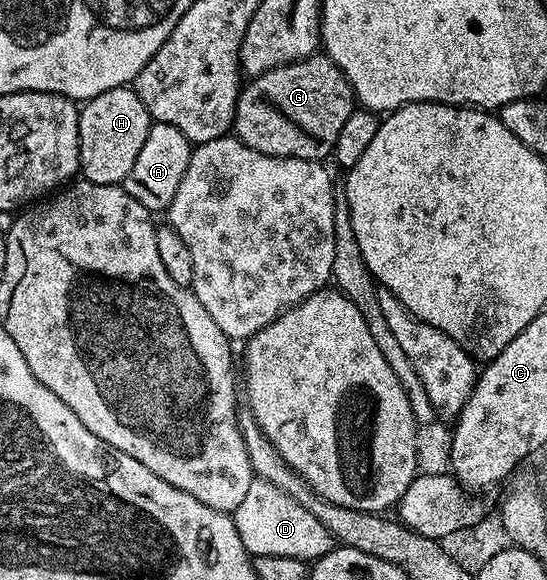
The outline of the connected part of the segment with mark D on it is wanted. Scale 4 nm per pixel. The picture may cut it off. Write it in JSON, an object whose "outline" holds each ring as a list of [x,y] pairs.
{"outline":[[[252,477],[249,492],[245,492],[245,500],[237,504],[233,517],[237,536],[241,536],[241,544],[245,544],[252,556],[293,556],[310,564],[333,549],[331,533],[311,512],[301,508],[301,504],[281,492],[281,488],[273,488],[273,484],[260,478]]]}

